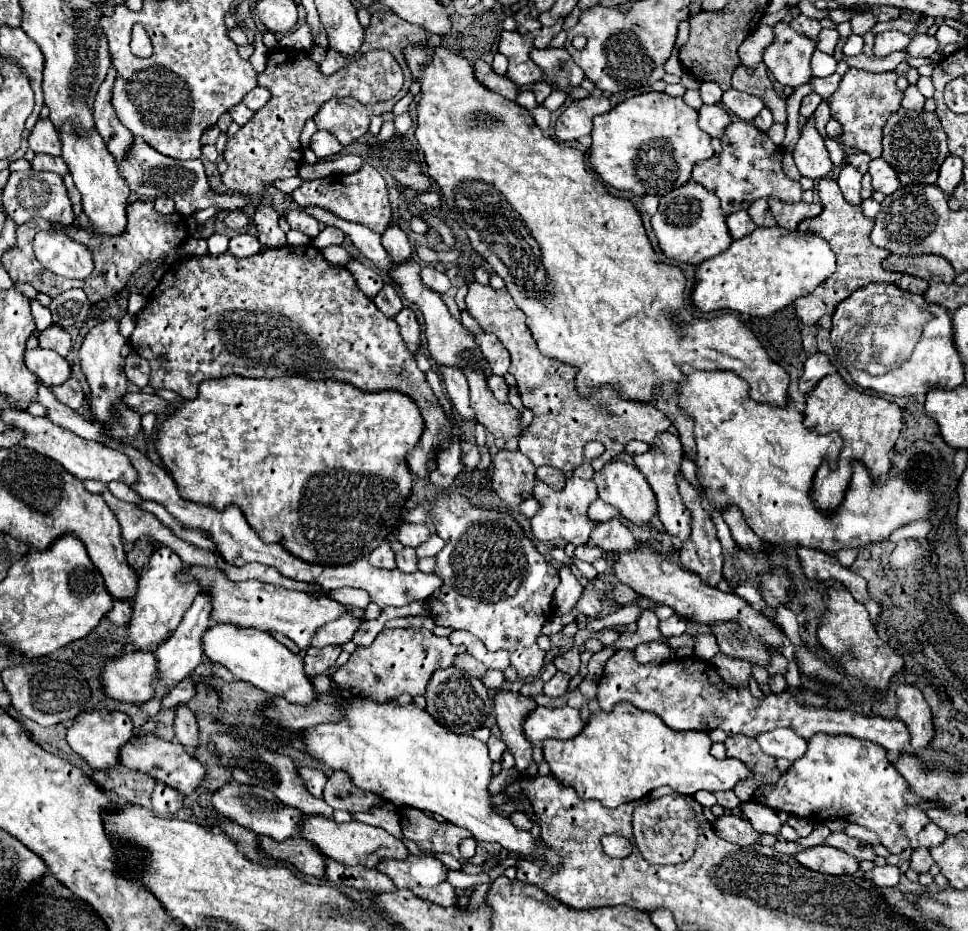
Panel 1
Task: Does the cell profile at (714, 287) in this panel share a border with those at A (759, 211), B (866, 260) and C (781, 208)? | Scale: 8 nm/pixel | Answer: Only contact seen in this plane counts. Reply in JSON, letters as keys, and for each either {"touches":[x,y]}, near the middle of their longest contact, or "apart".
{"A":{"touches":[766,226]},"B":{"touches":[832,253]},"C":{"touches":[786,228]}}

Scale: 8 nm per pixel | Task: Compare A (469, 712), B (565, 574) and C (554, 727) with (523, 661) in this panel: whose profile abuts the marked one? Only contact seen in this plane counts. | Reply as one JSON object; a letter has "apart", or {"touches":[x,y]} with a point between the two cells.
{"A":"apart","B":{"touches":[555,589]},"C":"apart"}

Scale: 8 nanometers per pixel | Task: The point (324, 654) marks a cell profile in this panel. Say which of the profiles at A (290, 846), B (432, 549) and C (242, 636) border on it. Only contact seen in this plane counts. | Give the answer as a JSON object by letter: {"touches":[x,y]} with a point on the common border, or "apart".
{"A":"apart","B":"apart","C":{"touches":[303,668]}}

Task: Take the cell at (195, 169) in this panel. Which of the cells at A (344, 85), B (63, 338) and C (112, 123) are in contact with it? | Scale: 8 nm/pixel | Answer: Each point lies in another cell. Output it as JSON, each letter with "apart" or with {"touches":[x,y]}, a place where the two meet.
{"A":{"touches":[240,193]},"B":"apart","C":{"touches":[127,149]}}

